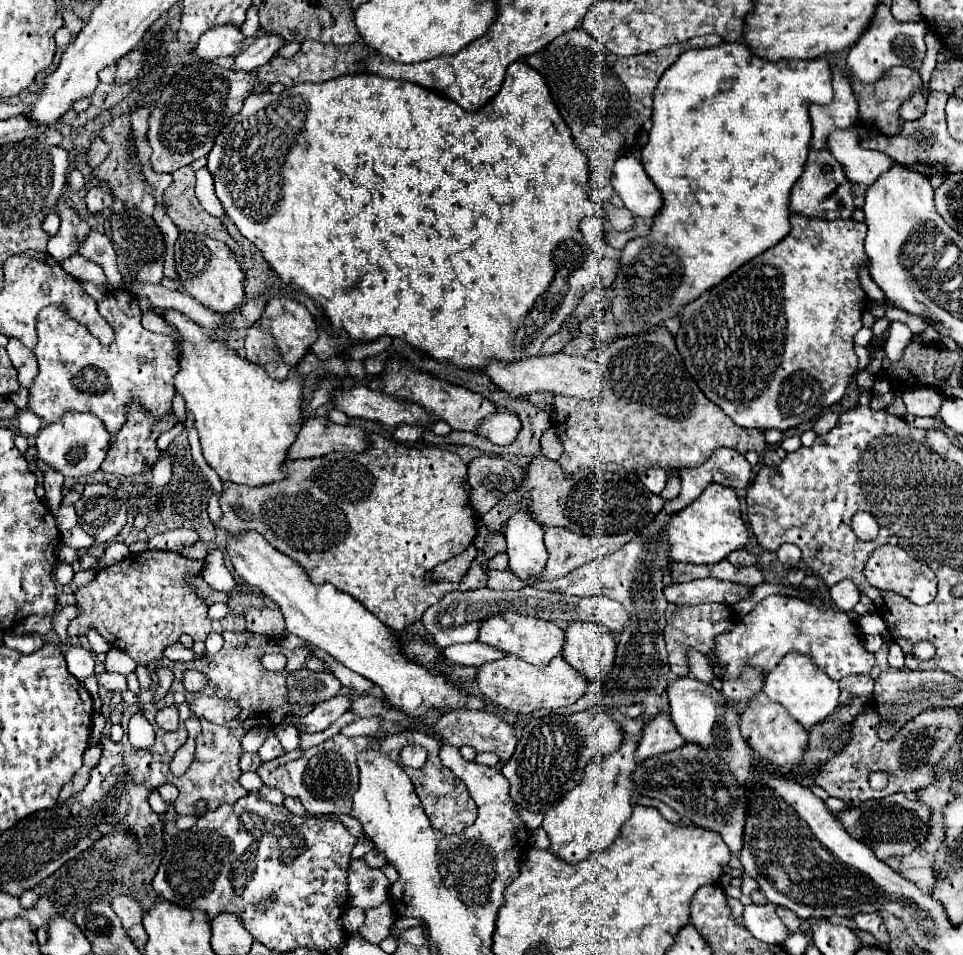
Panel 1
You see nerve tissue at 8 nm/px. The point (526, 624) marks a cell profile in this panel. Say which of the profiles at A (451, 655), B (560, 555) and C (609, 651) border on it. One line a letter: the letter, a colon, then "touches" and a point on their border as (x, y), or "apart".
A: touches (492, 647)
B: apart
C: touches (565, 641)

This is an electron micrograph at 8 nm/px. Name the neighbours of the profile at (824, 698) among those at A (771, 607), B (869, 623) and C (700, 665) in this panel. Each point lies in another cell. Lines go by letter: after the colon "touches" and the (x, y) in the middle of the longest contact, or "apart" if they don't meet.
A: touches (809, 657)
B: apart
C: apart

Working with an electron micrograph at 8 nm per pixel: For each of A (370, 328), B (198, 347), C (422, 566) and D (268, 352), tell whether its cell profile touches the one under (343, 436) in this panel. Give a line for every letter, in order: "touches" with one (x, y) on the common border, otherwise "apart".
A: apart
B: touches (295, 439)
C: touches (336, 451)
D: apart

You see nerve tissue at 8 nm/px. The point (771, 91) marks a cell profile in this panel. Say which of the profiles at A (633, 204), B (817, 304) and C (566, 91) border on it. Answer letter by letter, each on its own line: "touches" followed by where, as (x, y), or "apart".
A: touches (654, 184)
B: touches (742, 265)
C: touches (671, 65)

